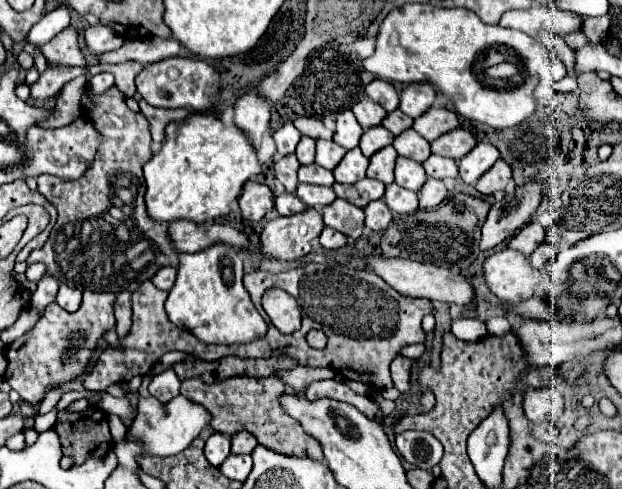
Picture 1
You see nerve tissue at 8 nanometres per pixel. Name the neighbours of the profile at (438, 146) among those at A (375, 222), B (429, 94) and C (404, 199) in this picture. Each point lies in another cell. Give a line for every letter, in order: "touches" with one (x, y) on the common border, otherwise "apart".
A: apart
B: apart
C: apart

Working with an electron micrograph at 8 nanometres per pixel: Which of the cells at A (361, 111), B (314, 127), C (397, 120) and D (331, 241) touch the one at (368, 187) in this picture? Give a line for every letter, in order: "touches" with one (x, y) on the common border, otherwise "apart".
A: apart
B: apart
C: apart
D: apart

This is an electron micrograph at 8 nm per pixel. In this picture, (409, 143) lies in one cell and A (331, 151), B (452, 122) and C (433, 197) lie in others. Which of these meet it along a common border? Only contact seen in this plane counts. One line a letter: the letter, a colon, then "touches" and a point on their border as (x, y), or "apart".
A: apart
B: touches (421, 135)
C: apart

